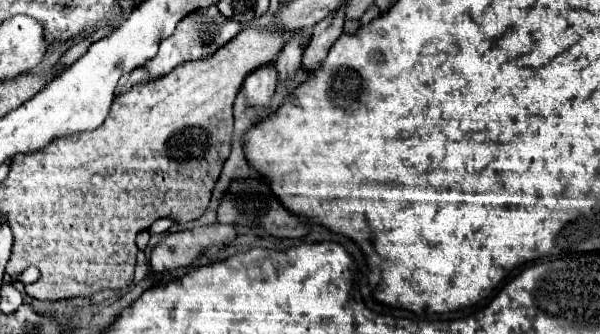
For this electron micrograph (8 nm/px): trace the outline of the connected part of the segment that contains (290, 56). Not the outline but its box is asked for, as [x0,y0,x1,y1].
[275,39,305,79]

